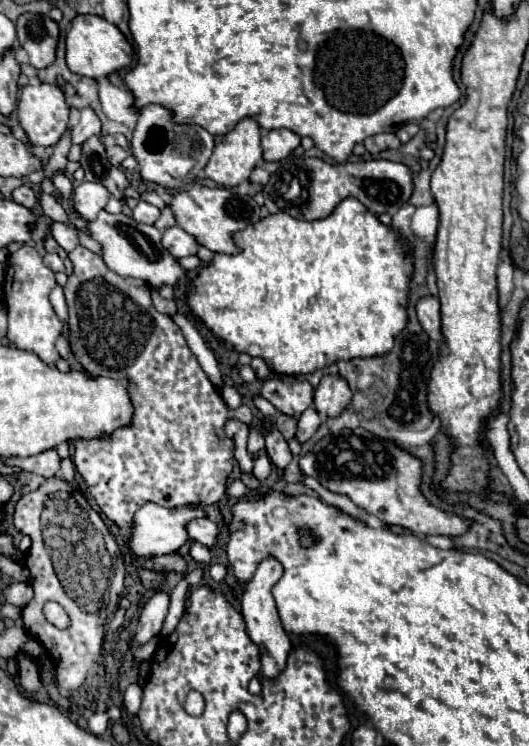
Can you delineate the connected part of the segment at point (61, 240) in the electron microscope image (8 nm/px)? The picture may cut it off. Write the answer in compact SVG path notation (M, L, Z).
M55 222L55 224L51 226L51 234L53 234L53 238L57 240L57 244L59 244L65 252L71 252L71 250L79 244L79 240L77 240L75 232L73 232L71 228L67 228L65 224Z

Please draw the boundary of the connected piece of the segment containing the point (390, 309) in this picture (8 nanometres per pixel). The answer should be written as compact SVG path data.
M345 198L331 216L323 218L323 220L315 220L315 222L307 222L307 220L295 220L285 212L277 212L277 214L269 214L267 218L261 218L257 224L247 226L245 230L239 230L233 234L233 242L239 248L237 254L215 254L213 262L209 262L207 266L201 268L201 272L191 280L191 290L187 294L187 304L191 308L191 312L223 342L231 344L237 352L245 352L249 356L257 356L265 362L271 364L271 368L277 374L311 374L319 368L331 366L337 360L351 360L351 358L365 358L365 356L383 356L385 352L389 352L389 348L393 348L393 340L397 336L397 332L401 332L405 328L405 320L407 320L407 296L409 296L409 278L413 272L413 262L405 260L405 256L401 256L401 252L405 252L403 240L397 236L397 232L393 232L393 228L381 224L377 220L375 214L371 214L359 200L355 198Z

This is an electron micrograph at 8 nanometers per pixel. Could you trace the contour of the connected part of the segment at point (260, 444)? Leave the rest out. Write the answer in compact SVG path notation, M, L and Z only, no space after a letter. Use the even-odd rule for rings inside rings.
M251 428L251 432L249 432L249 452L255 454L255 452L261 452L263 448L265 448L263 432L257 430L257 428Z

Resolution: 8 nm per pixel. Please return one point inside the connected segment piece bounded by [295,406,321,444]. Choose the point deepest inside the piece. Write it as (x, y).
(309, 422)

